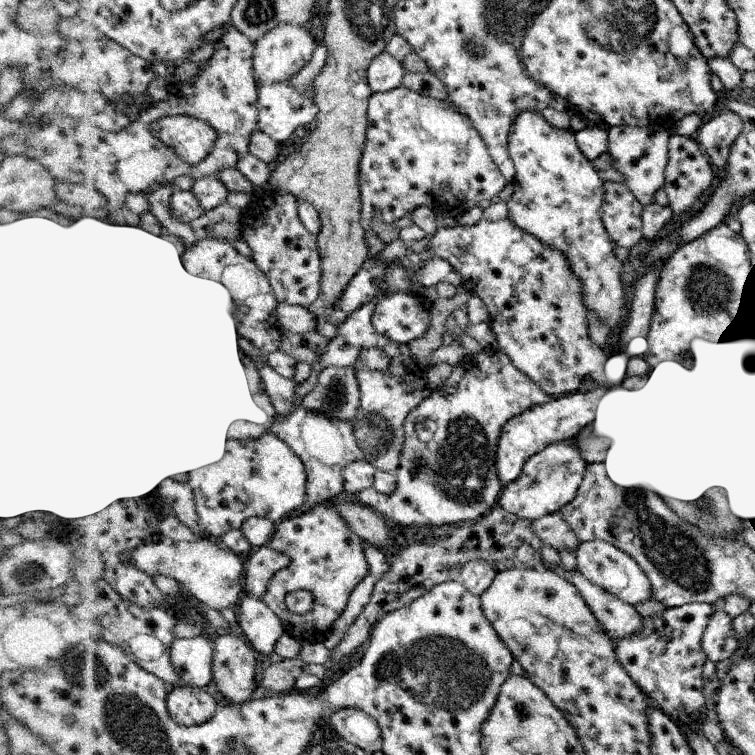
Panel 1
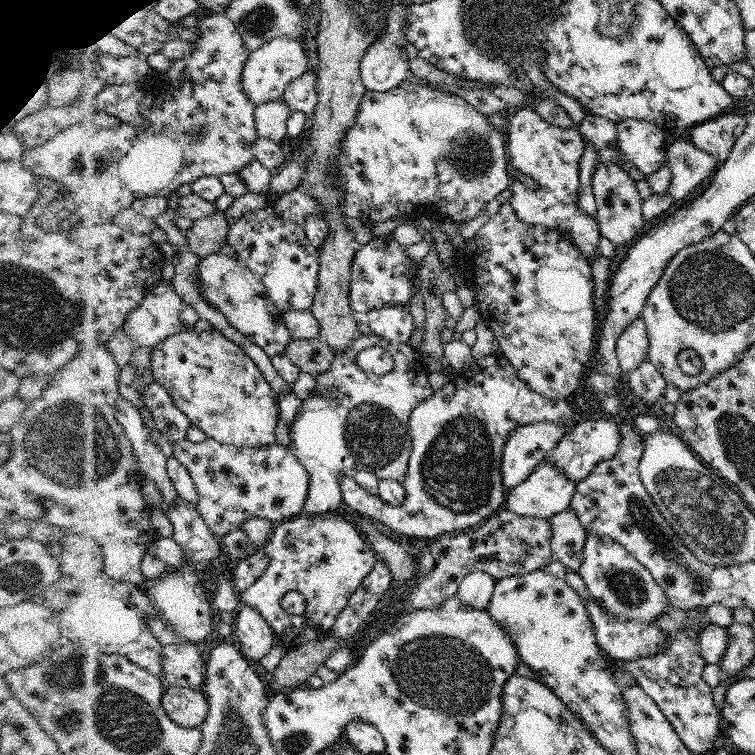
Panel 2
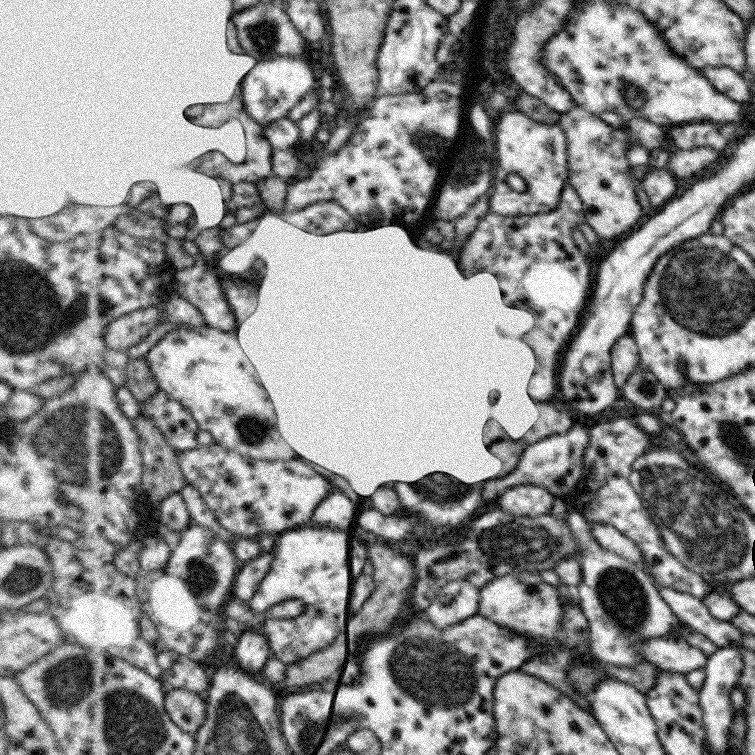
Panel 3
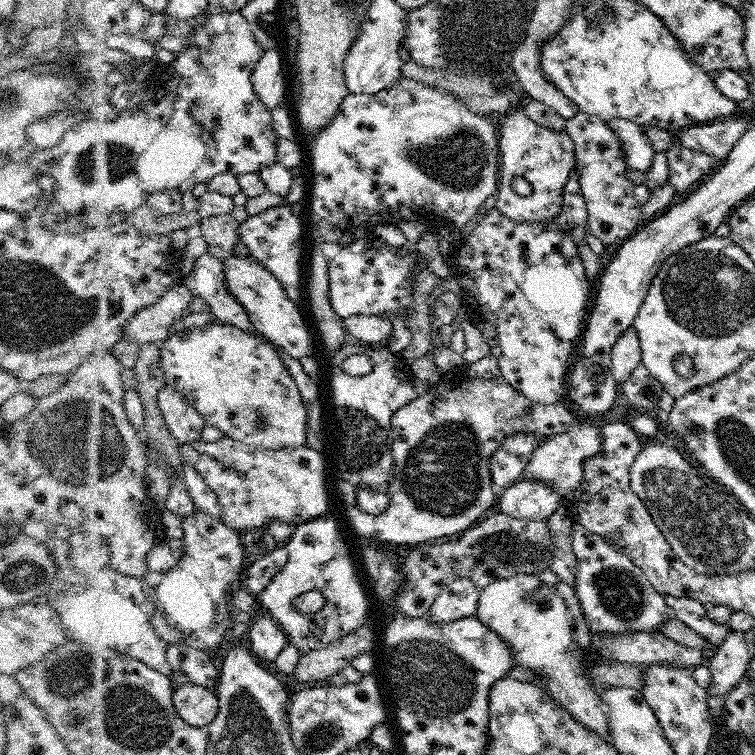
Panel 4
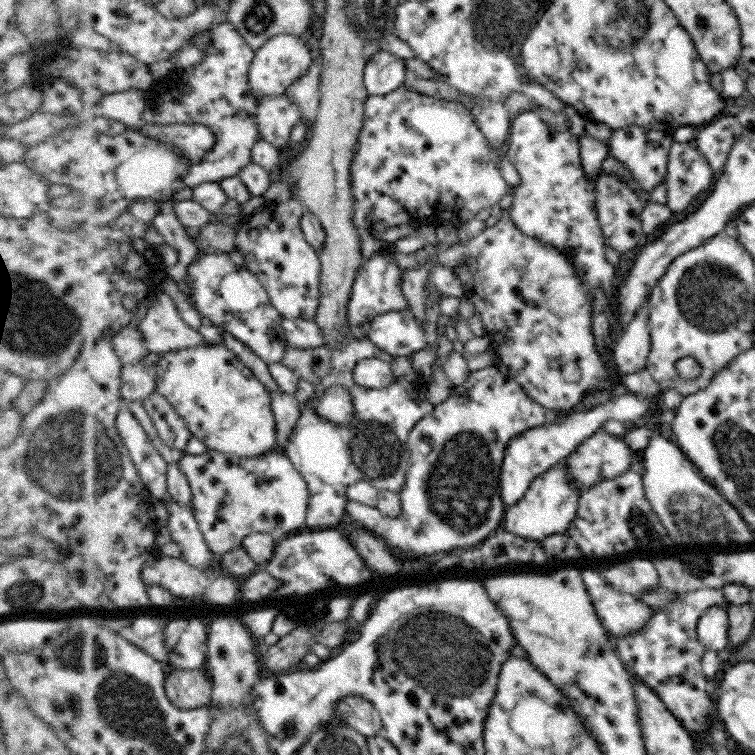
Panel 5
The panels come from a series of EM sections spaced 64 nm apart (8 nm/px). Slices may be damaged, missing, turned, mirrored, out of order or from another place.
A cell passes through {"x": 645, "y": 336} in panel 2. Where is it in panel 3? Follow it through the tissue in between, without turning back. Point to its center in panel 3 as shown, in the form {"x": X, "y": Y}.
{"x": 626, "y": 357}

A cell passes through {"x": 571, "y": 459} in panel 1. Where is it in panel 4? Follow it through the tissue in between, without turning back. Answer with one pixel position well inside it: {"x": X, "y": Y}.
{"x": 527, "y": 501}

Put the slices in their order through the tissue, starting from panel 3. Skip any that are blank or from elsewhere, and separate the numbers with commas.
3, 4, 2, 5, 1

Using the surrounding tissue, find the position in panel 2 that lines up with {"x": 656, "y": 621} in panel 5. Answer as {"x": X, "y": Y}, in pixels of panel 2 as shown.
{"x": 657, "y": 636}

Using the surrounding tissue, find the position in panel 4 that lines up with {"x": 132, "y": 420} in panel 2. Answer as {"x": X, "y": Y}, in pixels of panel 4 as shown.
{"x": 141, "y": 419}

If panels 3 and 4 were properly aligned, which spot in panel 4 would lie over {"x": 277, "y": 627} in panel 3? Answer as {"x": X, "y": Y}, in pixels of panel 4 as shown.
{"x": 289, "y": 623}

